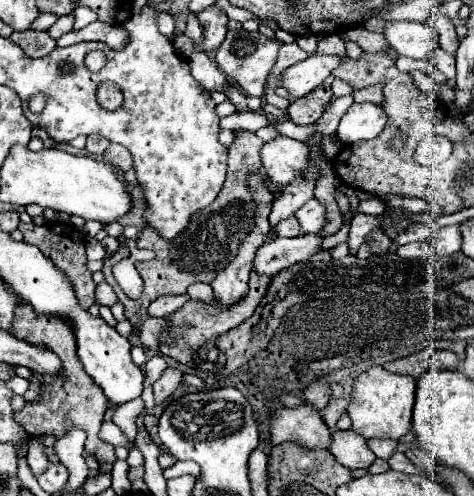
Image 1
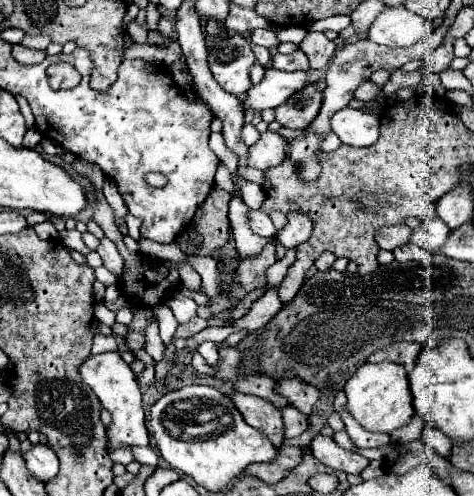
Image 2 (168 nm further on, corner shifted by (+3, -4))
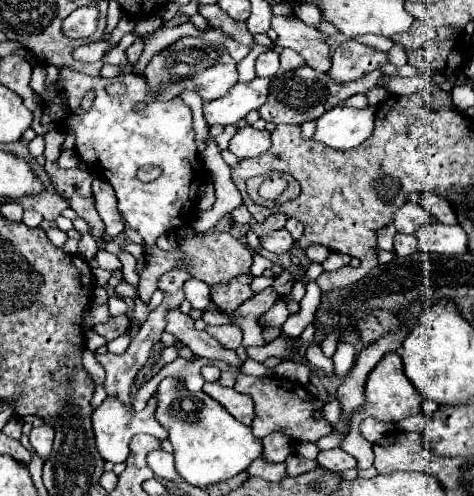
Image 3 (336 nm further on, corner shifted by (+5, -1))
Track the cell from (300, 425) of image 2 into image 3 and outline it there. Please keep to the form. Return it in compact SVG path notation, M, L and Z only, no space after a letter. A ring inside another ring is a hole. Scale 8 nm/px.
M271 433L263 439L261 459L265 459L267 463L281 463L289 453L293 453L293 443L287 435Z

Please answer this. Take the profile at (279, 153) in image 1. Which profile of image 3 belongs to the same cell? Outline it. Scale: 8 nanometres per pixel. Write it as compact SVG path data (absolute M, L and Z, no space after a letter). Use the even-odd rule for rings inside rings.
M251 125L239 127L235 137L229 143L229 151L233 155L237 155L239 159L247 159L247 157L257 157L261 153L265 153L271 147L271 133L269 131L259 131Z

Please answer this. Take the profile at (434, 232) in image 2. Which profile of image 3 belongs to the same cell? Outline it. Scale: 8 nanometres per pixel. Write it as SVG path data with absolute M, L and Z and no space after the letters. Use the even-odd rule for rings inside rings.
M407 201L401 209L397 209L397 213L393 213L393 225L397 231L401 233L409 233L409 235L415 235L417 229L429 221L429 213L425 209L421 209L419 203L411 203Z

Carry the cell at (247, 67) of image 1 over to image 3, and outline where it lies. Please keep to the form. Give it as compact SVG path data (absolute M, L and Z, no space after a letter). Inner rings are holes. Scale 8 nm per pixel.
M181 37L151 57L145 69L145 81L149 81L153 101L169 101L171 97L179 97L185 89L195 89L203 101L213 101L223 97L231 85L237 83L237 63L219 43L209 45L199 37Z

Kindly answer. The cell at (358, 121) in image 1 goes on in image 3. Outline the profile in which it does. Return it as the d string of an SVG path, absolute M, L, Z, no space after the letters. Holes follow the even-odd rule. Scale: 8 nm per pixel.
M337 105L315 121L313 139L331 149L359 147L373 133L373 109L351 109Z

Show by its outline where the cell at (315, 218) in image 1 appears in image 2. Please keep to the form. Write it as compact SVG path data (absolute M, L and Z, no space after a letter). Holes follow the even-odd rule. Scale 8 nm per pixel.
M289 212L287 214L287 224L277 232L277 238L285 248L295 248L303 242L309 240L313 232L313 222L307 214L303 212Z

